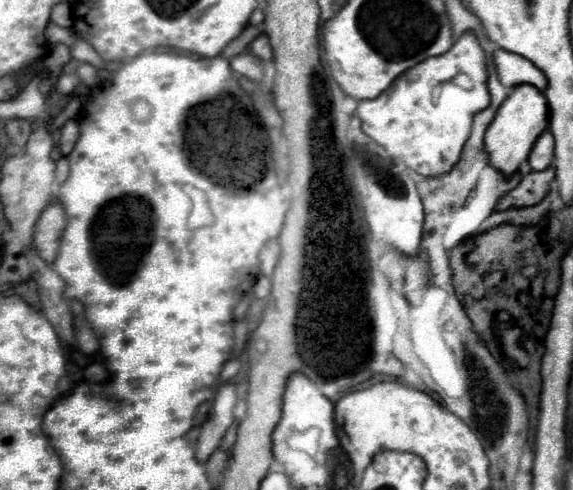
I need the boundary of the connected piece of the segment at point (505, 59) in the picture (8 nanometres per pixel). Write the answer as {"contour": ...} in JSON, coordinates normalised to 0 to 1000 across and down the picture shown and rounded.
{"contour":[[[866,102],[862,131],[866,131],[869,159],[887,180],[901,180],[908,171],[925,171],[949,188],[956,176],[953,155],[939,139],[932,139],[932,131],[925,131],[925,122],[904,114],[904,110],[894,110],[883,102]]]}

